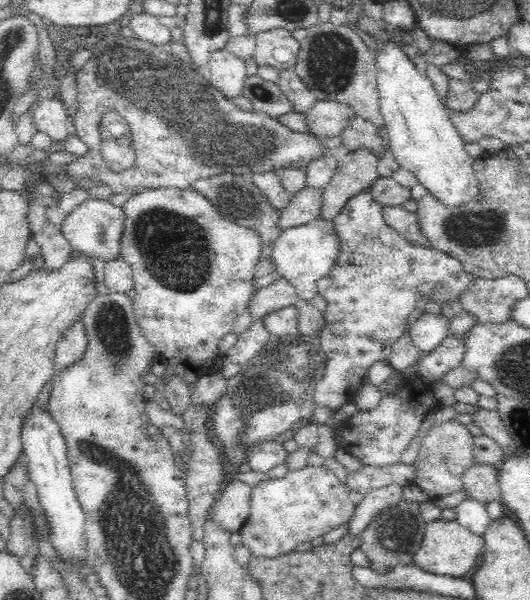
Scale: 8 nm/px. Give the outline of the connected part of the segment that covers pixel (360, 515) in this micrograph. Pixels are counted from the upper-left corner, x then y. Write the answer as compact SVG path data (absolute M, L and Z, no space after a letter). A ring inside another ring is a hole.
M391 484L370 490L368 494L365 494L365 497L355 507L350 520L346 524L346 535L359 536L376 515L404 502L402 499L402 487L403 485Z

